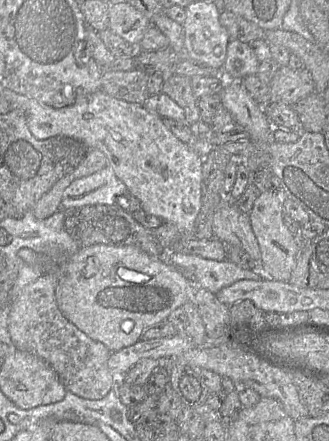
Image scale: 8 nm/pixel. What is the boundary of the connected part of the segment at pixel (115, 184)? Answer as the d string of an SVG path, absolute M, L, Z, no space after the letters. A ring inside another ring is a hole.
M108 165L92 175L76 179L68 186L61 199L61 209L87 205L115 205L118 196L128 193L126 185Z

